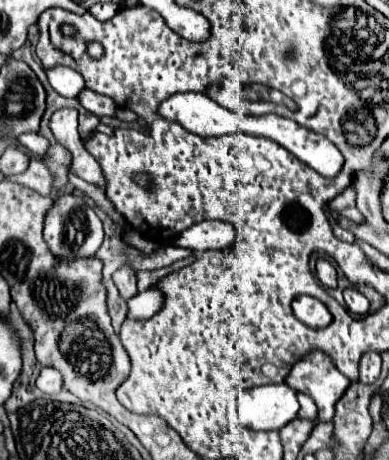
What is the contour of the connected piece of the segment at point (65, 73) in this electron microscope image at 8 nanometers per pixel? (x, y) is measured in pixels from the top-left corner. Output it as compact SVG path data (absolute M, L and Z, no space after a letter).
M58 65L54 69L48 69L46 75L48 75L50 85L64 97L78 97L86 89L82 75L70 67Z

